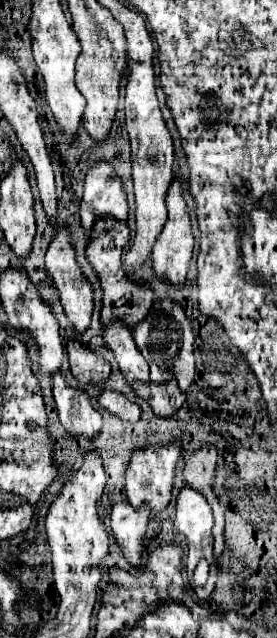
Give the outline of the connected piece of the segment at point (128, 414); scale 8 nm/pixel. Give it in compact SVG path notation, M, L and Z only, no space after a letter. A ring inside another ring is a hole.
M100 390L98 394L98 404L102 408L106 408L108 412L112 412L114 416L118 416L122 422L128 424L136 424L140 420L140 406L132 404L130 400L126 400L122 394L112 392L112 390Z

